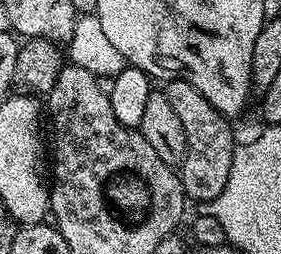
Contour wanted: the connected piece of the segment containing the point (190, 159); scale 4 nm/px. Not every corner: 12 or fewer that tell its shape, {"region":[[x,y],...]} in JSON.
{"region":[[163,84],[188,148],[178,168],[189,200],[219,197],[232,131],[194,85]]}

